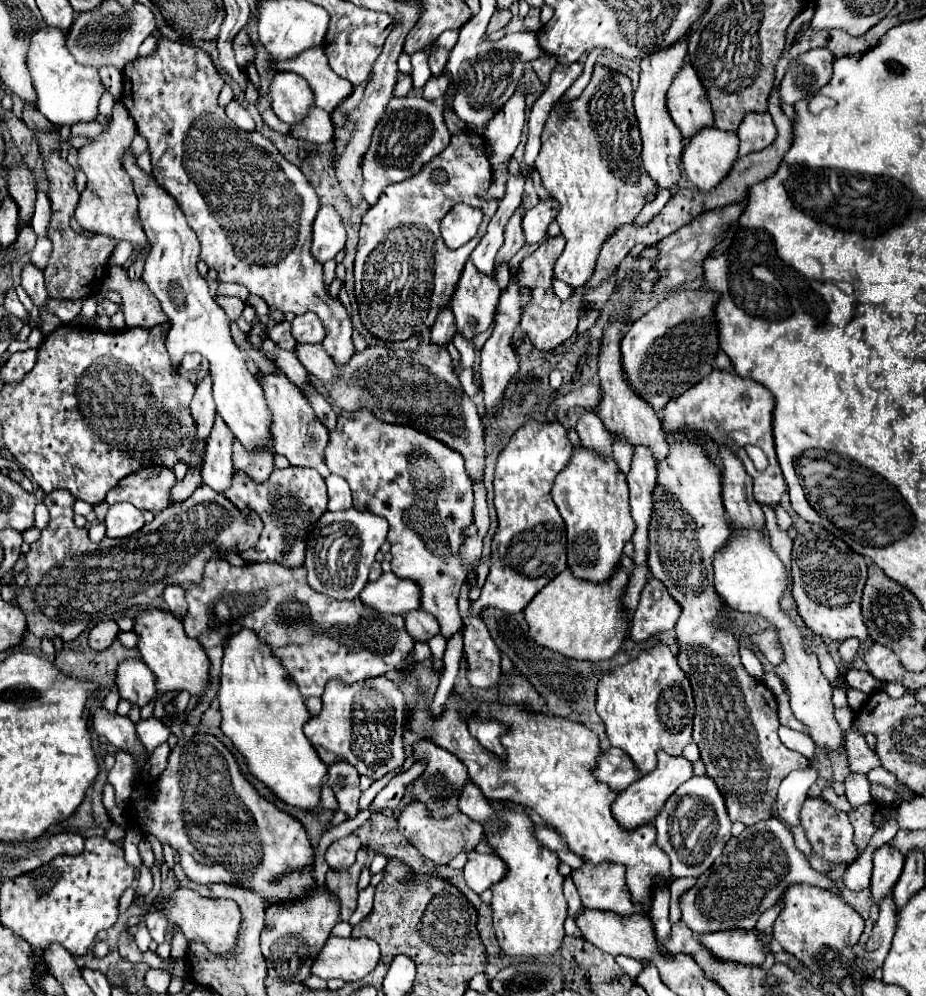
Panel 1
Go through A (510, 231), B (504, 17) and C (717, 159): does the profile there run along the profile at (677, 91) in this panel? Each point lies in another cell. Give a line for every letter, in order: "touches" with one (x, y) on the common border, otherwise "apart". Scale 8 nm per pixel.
A: apart
B: apart
C: touches (699, 130)

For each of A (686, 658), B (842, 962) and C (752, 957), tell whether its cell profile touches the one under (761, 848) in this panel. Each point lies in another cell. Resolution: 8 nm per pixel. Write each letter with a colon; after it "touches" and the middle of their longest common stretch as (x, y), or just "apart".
A: touches (759, 821)
B: touches (811, 885)
C: touches (725, 930)

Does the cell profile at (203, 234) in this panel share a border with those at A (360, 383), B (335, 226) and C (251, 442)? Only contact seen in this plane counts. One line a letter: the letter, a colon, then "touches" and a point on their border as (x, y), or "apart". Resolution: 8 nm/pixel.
A: touches (334, 360)
B: touches (312, 238)
C: touches (182, 212)

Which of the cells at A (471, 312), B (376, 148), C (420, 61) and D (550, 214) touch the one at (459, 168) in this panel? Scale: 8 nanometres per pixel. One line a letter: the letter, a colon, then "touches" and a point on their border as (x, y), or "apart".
A: touches (458, 281)
B: touches (412, 175)
C: apart
D: apart

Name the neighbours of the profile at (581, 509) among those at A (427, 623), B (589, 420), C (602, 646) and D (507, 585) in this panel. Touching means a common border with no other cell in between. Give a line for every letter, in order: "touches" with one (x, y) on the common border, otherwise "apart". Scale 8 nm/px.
A: apart
B: touches (596, 452)
C: touches (592, 581)
D: touches (558, 509)

